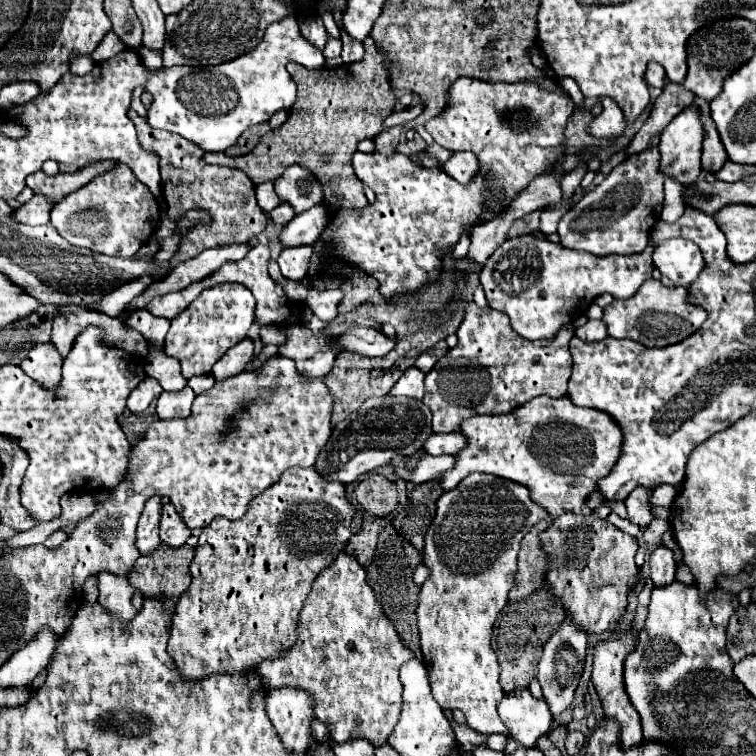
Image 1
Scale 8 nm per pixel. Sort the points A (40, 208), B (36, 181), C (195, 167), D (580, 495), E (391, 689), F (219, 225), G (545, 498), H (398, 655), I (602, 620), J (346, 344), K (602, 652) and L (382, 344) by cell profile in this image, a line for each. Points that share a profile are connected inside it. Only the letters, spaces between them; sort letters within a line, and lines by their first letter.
A
B
C F
D G
E H
I
J L
K

